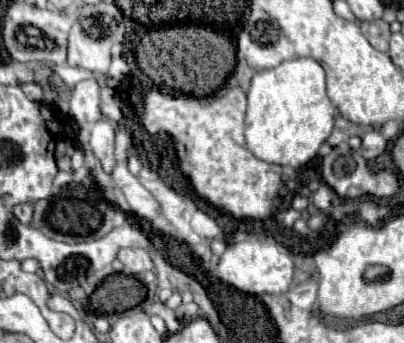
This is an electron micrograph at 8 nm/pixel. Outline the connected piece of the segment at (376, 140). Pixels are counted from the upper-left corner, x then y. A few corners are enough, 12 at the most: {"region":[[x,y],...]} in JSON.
{"region":[[378,129],[362,135],[360,153],[374,159],[386,149]]}

